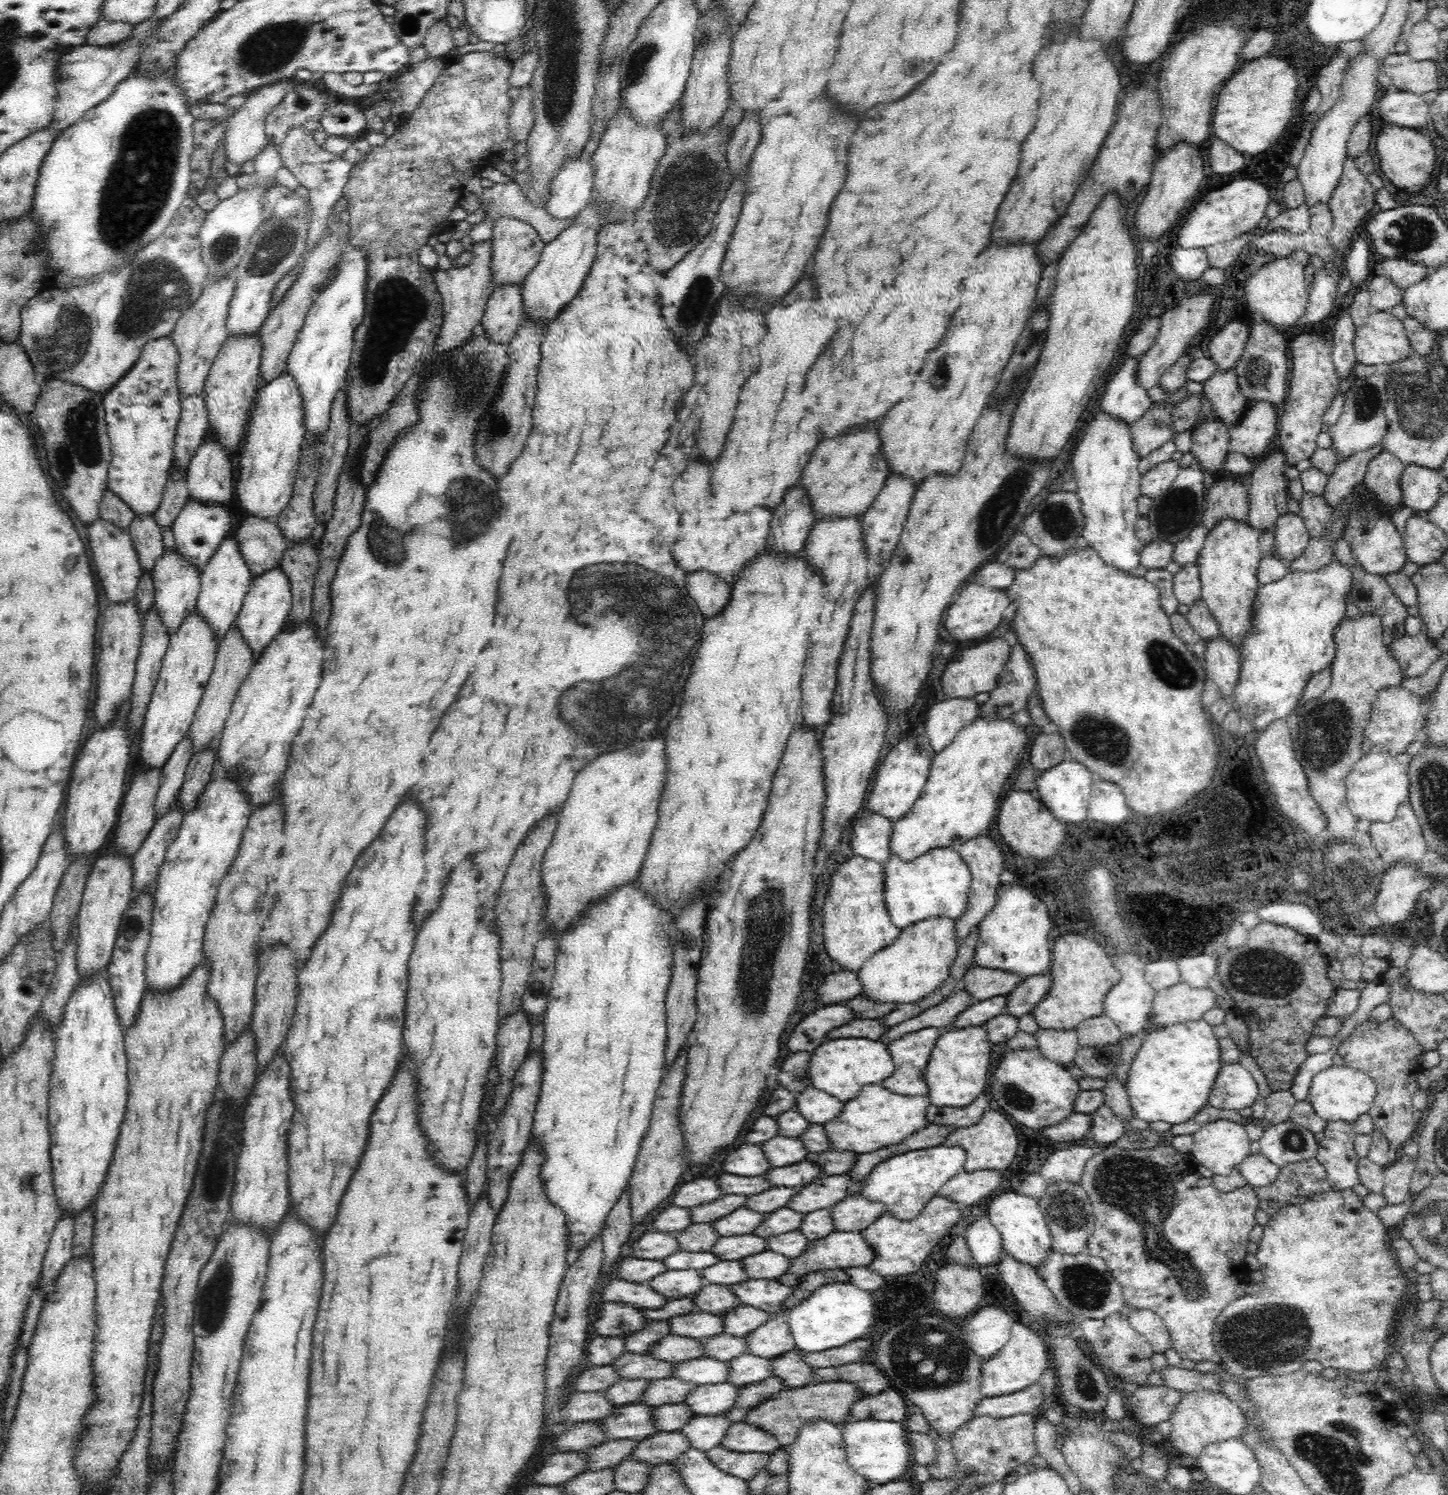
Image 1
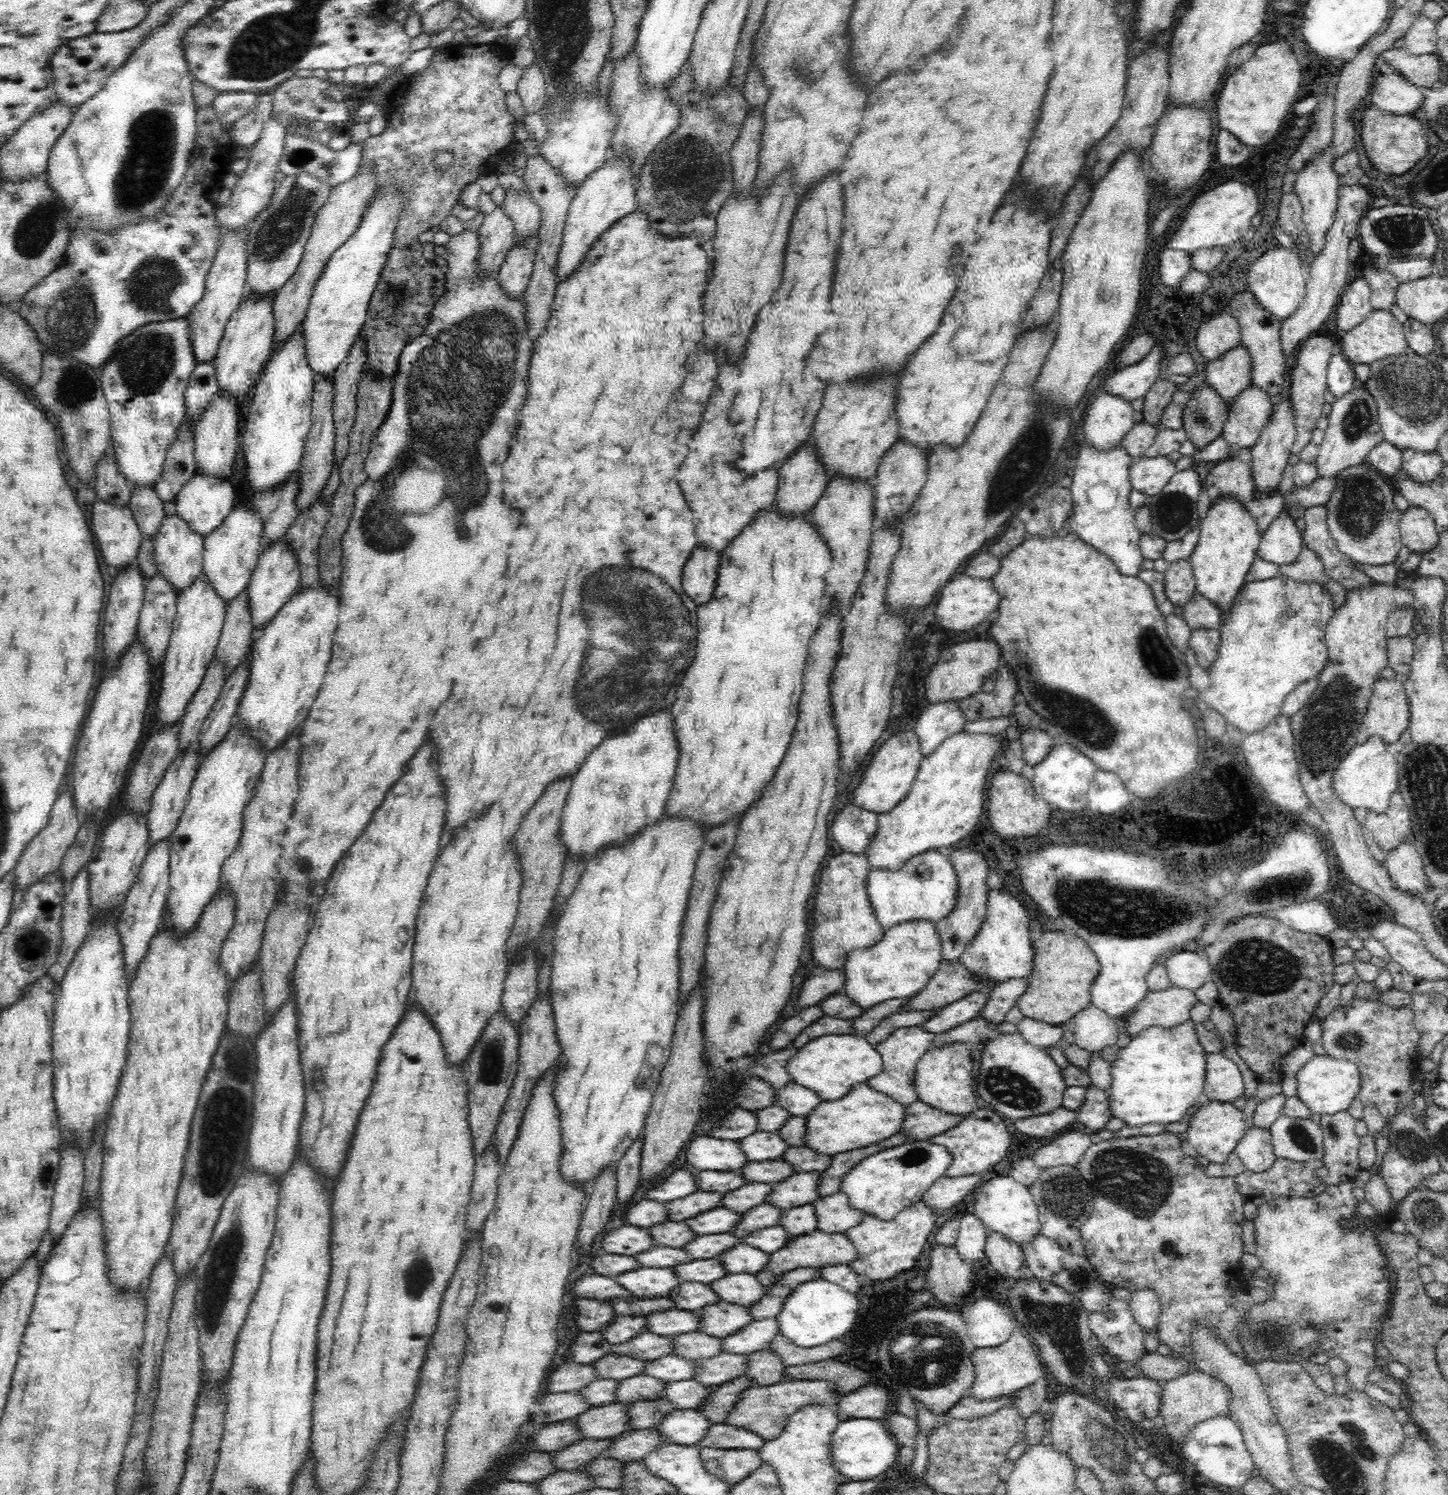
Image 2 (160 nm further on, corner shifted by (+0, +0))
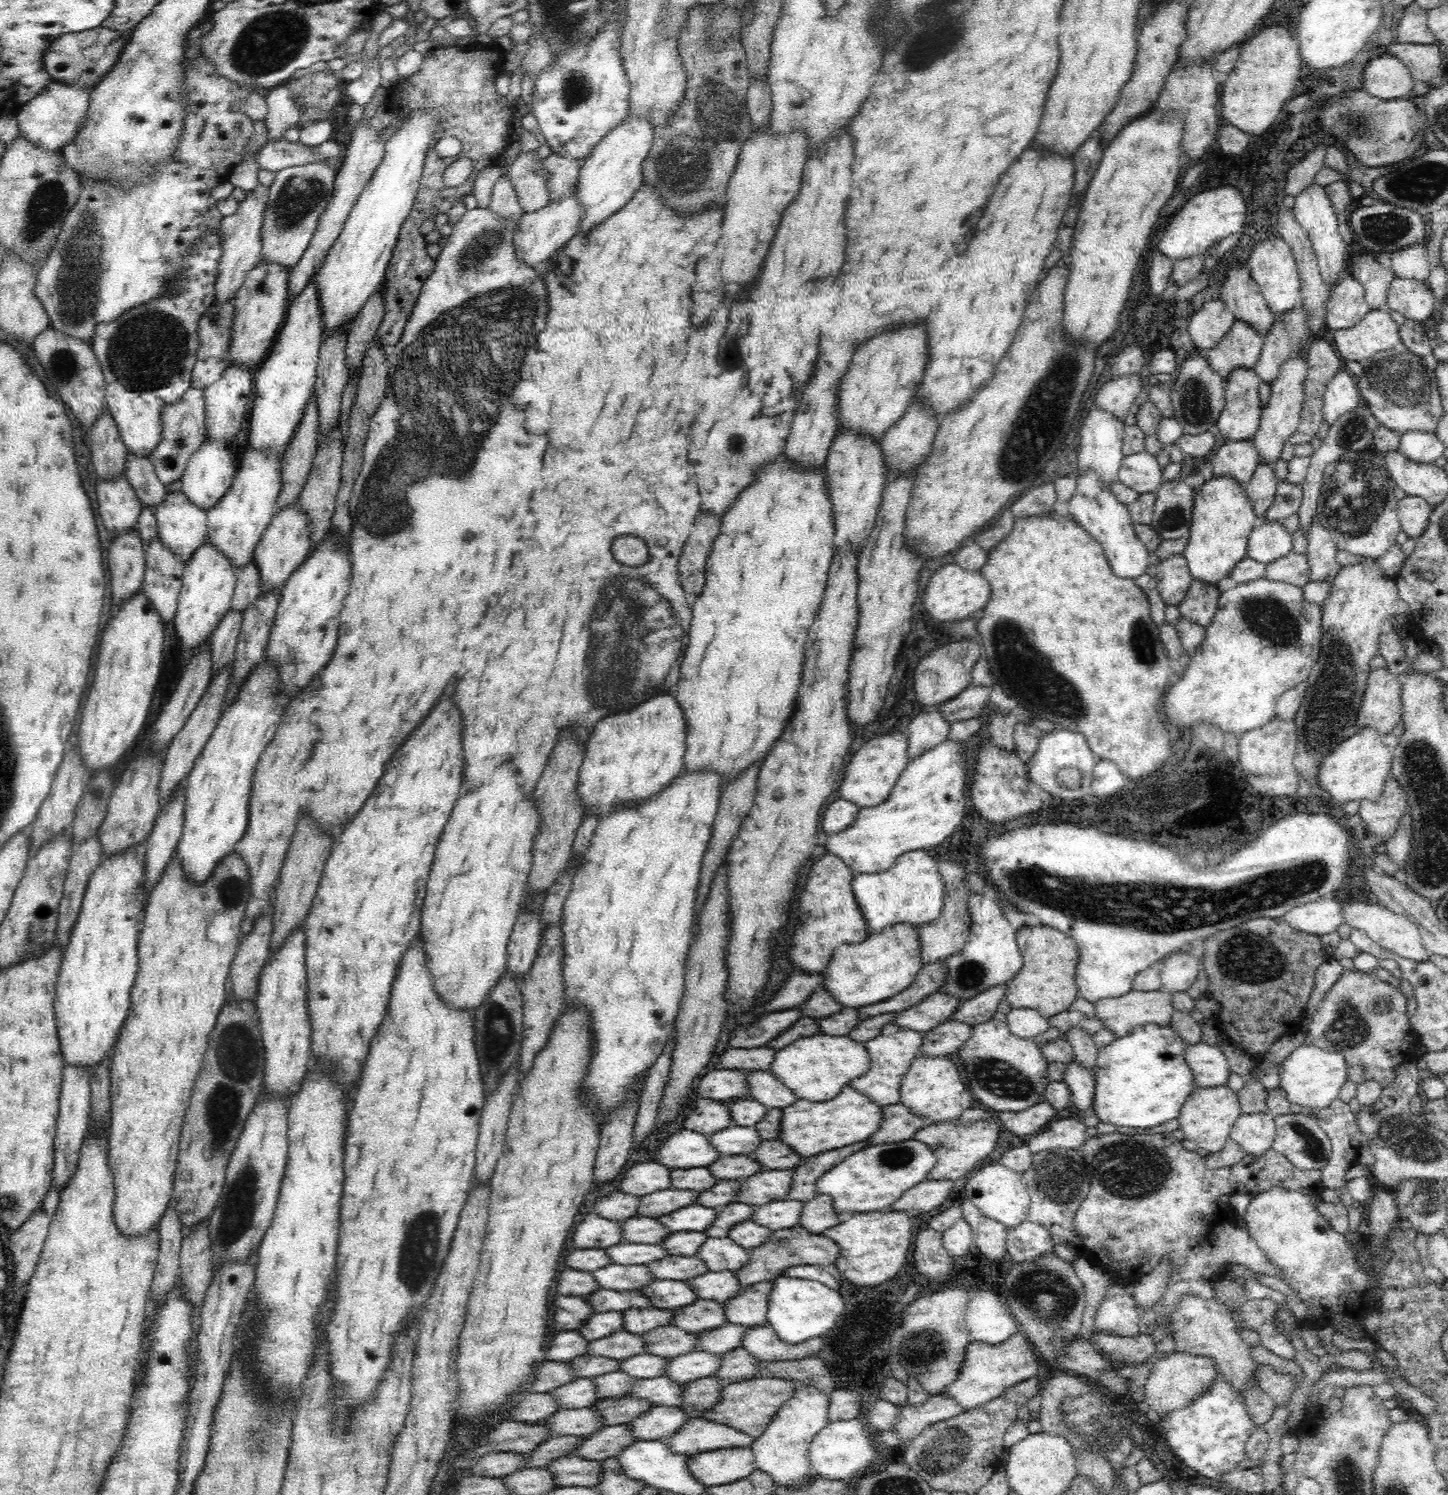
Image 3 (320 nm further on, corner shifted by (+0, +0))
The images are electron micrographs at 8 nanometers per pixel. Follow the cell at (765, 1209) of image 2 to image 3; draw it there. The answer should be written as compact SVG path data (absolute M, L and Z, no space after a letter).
M733 1202L720 1207L716 1213L714 1222L704 1230L704 1234L710 1238L726 1238L728 1230L740 1222L751 1221L756 1205Z

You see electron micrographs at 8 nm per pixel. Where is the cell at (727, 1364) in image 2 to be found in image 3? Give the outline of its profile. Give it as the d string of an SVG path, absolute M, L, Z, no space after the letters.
M696 1349L688 1354L682 1354L678 1358L668 1359L665 1377L685 1384L691 1380L717 1374L721 1364L721 1356Z

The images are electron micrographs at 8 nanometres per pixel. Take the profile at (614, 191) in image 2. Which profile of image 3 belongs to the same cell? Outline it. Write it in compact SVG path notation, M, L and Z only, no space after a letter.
M627 117L618 123L594 147L591 155L582 162L576 184L576 197L584 207L584 216L580 220L578 233L589 233L592 227L611 217L620 207L623 207L643 183L642 166L648 156L654 130L652 123L646 117Z

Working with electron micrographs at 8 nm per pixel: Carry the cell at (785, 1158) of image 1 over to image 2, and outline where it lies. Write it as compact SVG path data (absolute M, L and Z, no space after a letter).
M763 1130L754 1131L754 1134L742 1137L738 1143L743 1155L752 1162L780 1159L789 1147L777 1132Z

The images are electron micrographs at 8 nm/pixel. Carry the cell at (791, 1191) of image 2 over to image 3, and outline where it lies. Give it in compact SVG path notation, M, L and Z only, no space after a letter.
M762 1169L762 1172L742 1180L739 1193L735 1194L736 1202L762 1206L767 1202L786 1200L792 1175L791 1169Z

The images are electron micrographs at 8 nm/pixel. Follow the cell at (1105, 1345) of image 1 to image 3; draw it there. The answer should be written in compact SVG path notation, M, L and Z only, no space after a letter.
M1112 1284L1095 1315L1095 1327L1107 1334L1130 1336L1140 1334L1141 1313L1125 1285Z

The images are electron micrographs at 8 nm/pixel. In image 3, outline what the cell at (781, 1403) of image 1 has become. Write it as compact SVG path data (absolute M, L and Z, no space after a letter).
M768 1376L733 1382L722 1387L719 1401L712 1408L705 1410L701 1417L728 1426L752 1438L758 1438L764 1434L764 1430L768 1428L768 1424L770 1424L769 1422L776 1411L792 1396L793 1390L799 1386L800 1381L792 1384L789 1380Z

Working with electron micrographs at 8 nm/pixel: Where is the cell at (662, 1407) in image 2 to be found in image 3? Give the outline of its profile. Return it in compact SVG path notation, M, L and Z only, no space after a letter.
M626 1396L621 1399L606 1398L598 1400L592 1407L600 1412L602 1425L618 1426L618 1424L630 1424L631 1420L638 1418L653 1406L654 1404L647 1400Z

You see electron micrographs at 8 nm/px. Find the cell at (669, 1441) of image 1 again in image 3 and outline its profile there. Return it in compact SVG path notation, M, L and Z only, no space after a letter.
M626 1424L618 1426L602 1426L592 1436L586 1436L575 1448L575 1454L588 1460L603 1461L607 1458L616 1458L617 1454L638 1438Z

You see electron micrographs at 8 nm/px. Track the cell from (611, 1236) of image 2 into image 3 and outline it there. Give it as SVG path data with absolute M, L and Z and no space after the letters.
M594 1212L582 1216L582 1221L577 1224L570 1240L575 1248L604 1250L625 1241L620 1234L618 1222L601 1217Z

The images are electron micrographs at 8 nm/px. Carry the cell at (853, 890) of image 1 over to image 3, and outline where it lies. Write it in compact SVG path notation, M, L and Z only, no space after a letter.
M822 852L821 857L810 866L804 886L797 890L794 912L803 918L794 920L790 940L784 946L784 956L806 974L824 974L838 945L856 944L870 936L852 891L855 872L832 854Z

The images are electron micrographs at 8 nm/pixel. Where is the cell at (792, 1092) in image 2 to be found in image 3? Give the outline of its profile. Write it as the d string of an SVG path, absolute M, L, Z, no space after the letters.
M741 1071L748 1082L749 1098L763 1104L768 1109L783 1109L800 1100L770 1071Z

